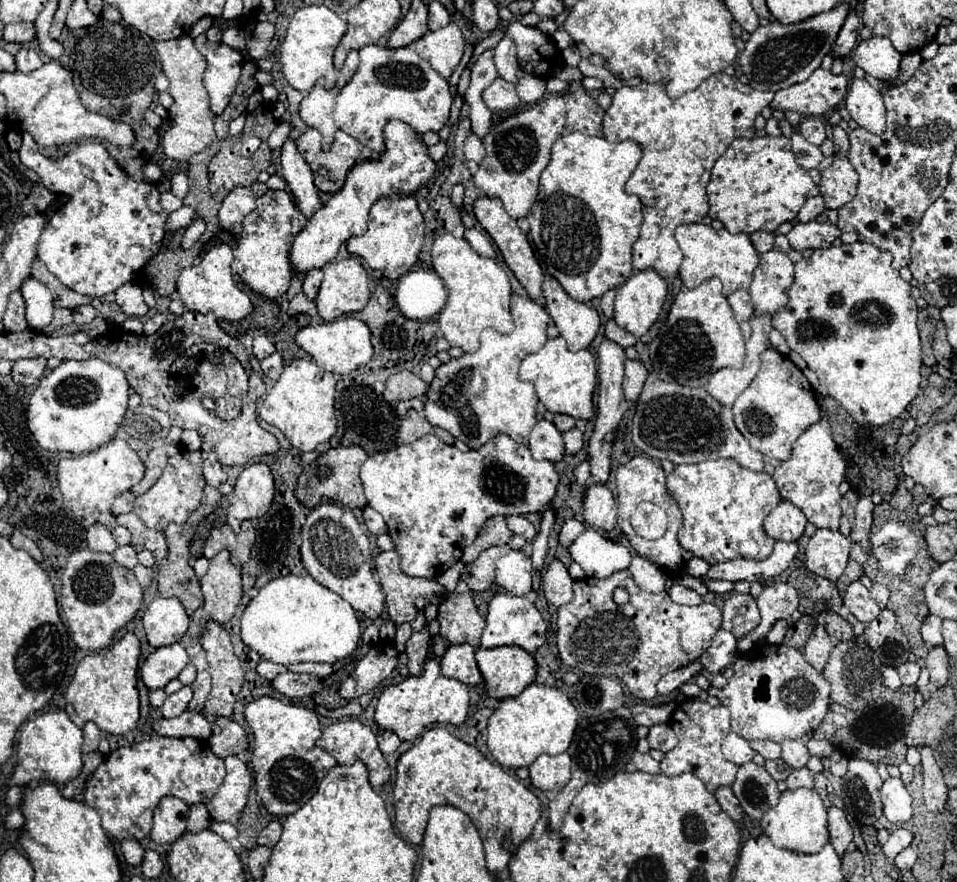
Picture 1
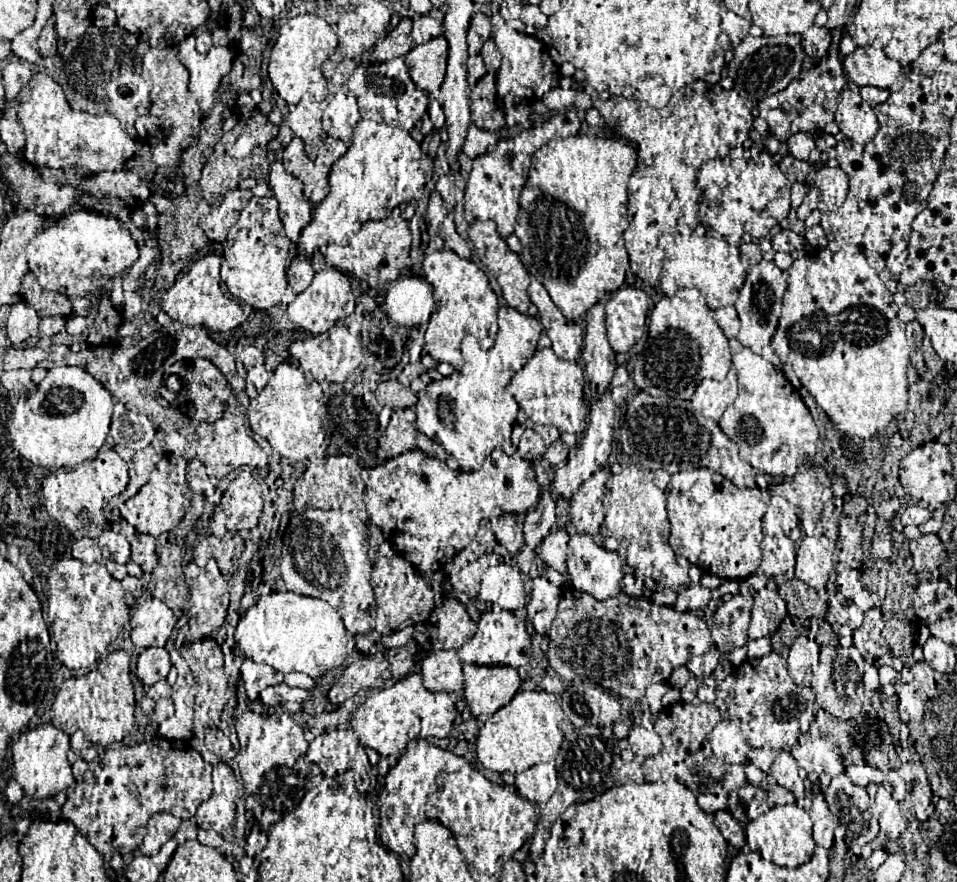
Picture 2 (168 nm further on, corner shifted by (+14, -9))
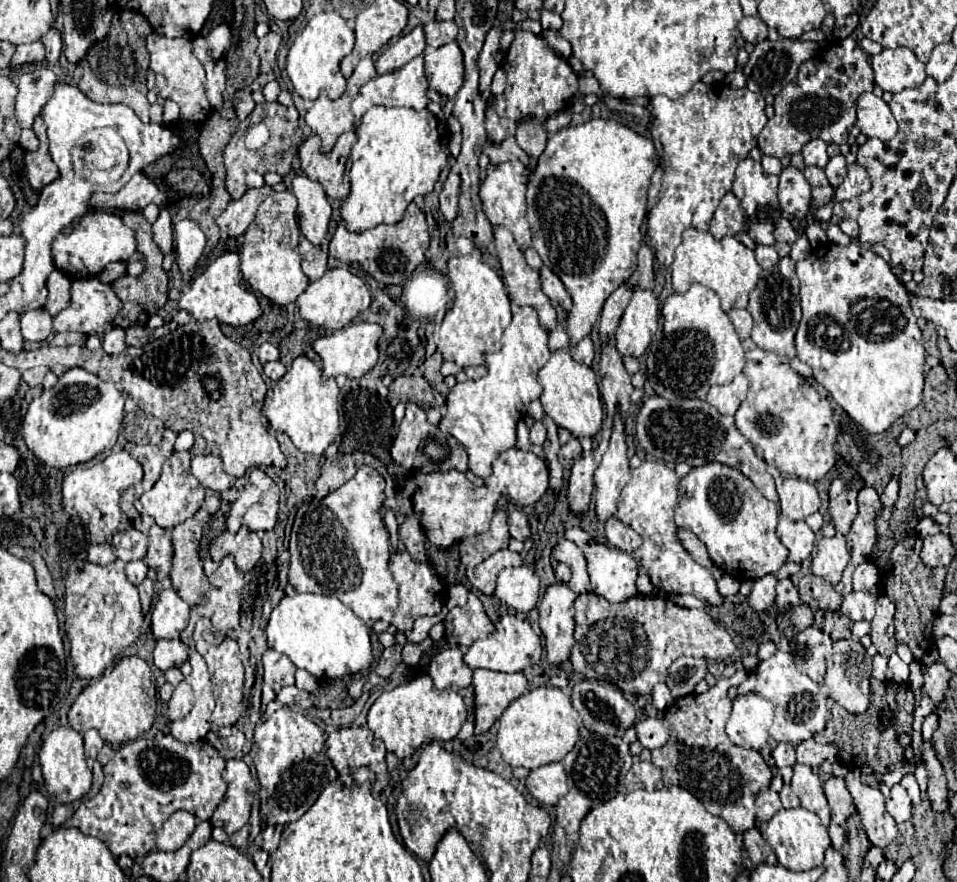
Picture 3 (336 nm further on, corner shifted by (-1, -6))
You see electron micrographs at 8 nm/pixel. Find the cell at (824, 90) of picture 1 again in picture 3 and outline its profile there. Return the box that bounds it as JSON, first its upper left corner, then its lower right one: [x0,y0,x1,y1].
[757,37,873,157]

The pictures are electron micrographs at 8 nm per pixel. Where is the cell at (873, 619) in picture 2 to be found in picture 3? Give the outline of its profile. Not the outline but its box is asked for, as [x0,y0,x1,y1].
[871,595,897,657]

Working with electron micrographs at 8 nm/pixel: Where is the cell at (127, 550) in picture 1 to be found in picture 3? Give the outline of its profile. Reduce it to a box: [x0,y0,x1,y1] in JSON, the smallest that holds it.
[125,561,147,585]

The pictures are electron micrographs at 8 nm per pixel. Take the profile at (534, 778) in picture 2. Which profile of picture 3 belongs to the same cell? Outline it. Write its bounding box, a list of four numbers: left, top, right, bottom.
[527,763,567,805]

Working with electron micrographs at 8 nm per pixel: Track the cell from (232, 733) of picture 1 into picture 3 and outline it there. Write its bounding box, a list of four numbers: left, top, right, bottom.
[209,725,245,759]

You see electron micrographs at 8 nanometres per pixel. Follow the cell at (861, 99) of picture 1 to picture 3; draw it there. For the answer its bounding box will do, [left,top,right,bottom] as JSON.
[855,93,897,141]

